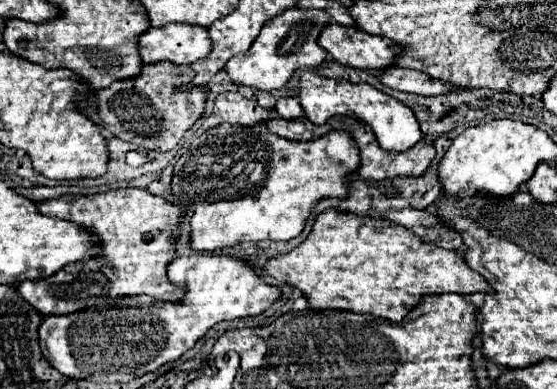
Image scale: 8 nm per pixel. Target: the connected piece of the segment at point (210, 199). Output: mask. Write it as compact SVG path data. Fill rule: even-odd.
M225 123L225 125L217 125L217 127L207 129L205 133L201 133L191 143L191 147L177 159L175 171L173 171L173 179L171 179L171 191L173 191L173 197L179 203L193 203L193 217L191 217L191 223L189 223L191 225L191 247L195 251L201 251L201 253L217 253L223 247L231 247L231 245L245 243L245 241L263 241L263 239L287 241L287 239L297 237L303 231L303 227L307 223L307 217L309 217L311 207L313 207L315 201L319 201L323 197L345 197L347 195L347 185L349 185L349 177L347 175L353 173L357 169L357 165L359 165L359 149L357 149L357 143L345 131L329 131L321 139L301 143L301 141L289 141L289 139L277 137L277 135L269 133L267 129Z

